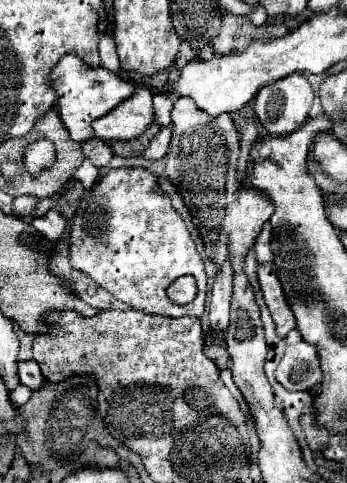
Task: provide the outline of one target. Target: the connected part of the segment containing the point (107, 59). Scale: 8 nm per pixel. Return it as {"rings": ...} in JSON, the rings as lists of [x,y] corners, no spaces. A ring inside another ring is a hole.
{"rings":[[[103,35],[101,43],[99,43],[99,55],[101,55],[101,67],[109,69],[111,73],[119,73],[119,59],[117,59],[117,51],[115,51],[115,43],[113,43],[113,35]]]}

